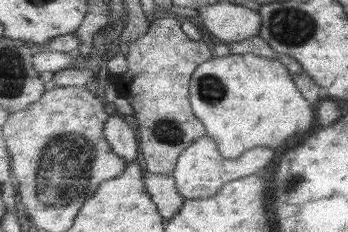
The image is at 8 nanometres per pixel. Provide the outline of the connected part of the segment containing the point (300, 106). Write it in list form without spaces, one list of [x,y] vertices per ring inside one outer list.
[[[230,53],[207,60],[196,69],[190,92],[195,115],[230,159],[256,146],[282,148],[286,138],[310,132],[317,121],[312,104],[300,94],[286,66],[265,56]]]

